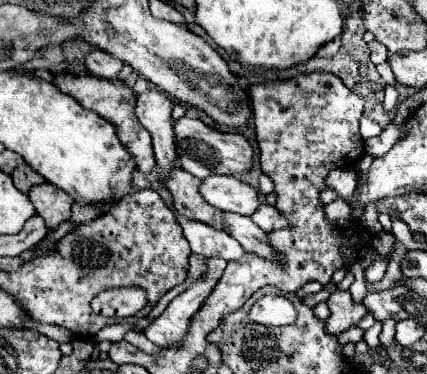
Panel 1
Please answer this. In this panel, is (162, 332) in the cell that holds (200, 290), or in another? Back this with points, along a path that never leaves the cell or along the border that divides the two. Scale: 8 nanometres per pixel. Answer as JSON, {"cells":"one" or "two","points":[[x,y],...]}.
{"cells":"one","points":[[184,302],[175,321]]}

